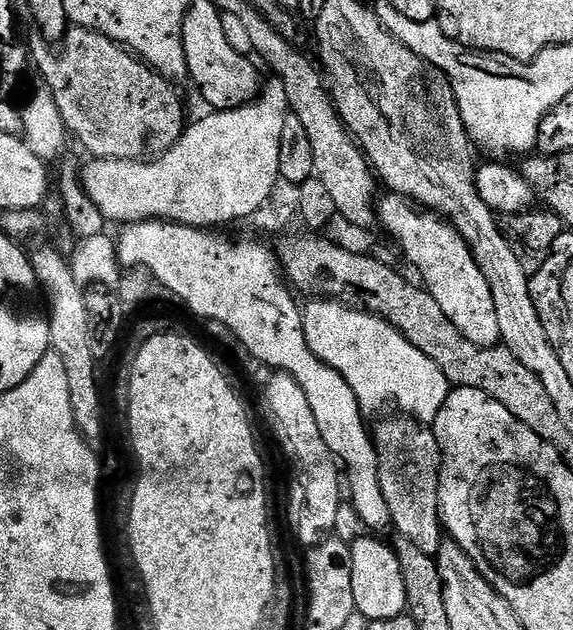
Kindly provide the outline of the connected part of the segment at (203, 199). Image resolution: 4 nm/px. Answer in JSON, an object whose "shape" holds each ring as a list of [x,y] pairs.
{"shape":[[[271,80],[248,106],[211,112],[208,118],[190,123],[178,144],[158,160],[88,161],[82,167],[83,188],[111,224],[159,219],[183,226],[223,228],[226,222],[250,219],[280,179],[281,132],[288,113],[285,84]]]}

